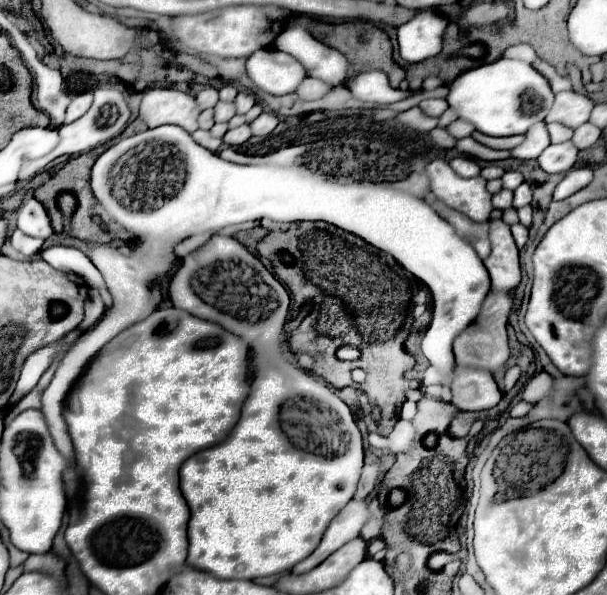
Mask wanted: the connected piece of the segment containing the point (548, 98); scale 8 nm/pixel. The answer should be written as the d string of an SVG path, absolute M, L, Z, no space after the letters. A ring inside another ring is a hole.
M498 59L494 63L488 65L480 65L476 69L468 69L464 73L460 73L448 87L448 97L446 97L448 105L454 107L454 111L458 111L460 119L470 121L472 125L476 125L476 129L484 135L493 137L505 137L512 135L522 135L526 133L534 123L544 121L546 113L552 107L554 101L554 93L548 85L548 81L530 65L518 59Z

